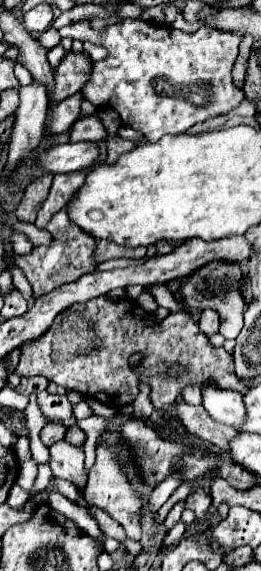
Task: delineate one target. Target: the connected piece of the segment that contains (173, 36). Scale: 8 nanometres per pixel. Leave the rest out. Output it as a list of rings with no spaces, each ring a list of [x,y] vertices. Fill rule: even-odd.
[[[124,18],[118,24],[110,24],[102,30],[90,26],[90,20],[78,20],[70,26],[58,30],[62,38],[78,38],[88,40],[96,46],[108,50],[106,58],[94,64],[92,78],[82,88],[86,100],[94,106],[108,106],[122,116],[122,122],[140,130],[148,142],[156,142],[166,134],[182,134],[196,122],[204,122],[208,118],[224,116],[238,108],[244,100],[244,90],[238,88],[232,80],[232,68],[238,58],[238,46],[242,36],[236,32],[222,32],[212,26],[200,26],[196,32],[188,34],[176,30],[166,24],[150,24],[140,18]]]

